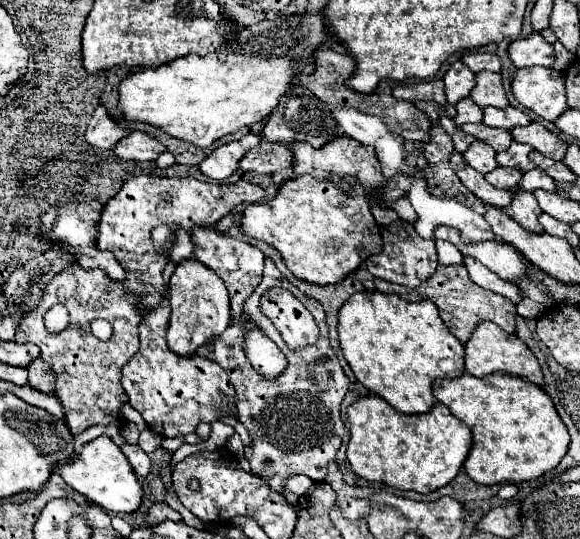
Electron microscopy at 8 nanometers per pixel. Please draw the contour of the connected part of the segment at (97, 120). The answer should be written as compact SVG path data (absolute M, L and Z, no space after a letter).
M97 107L93 111L93 117L89 121L89 127L87 127L87 143L93 147L93 149L99 149L99 151L109 151L121 137L129 135L129 129L123 129L119 125L115 125L111 121L111 117L107 115L105 107Z

